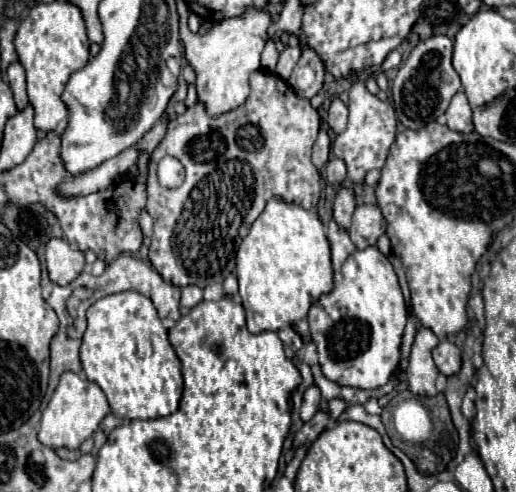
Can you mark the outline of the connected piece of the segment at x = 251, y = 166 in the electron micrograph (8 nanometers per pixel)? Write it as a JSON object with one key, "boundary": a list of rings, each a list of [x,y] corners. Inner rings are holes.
{"boundary":[[[257,70],[251,74],[249,78],[249,84],[251,84],[251,94],[247,98],[247,102],[233,110],[233,112],[227,112],[227,114],[219,114],[215,118],[207,116],[205,112],[205,106],[201,102],[197,102],[195,106],[187,108],[185,114],[177,114],[169,120],[169,128],[167,128],[167,134],[165,138],[161,140],[161,144],[155,148],[155,152],[151,154],[151,162],[149,162],[149,180],[147,180],[147,212],[149,216],[155,220],[153,224],[153,238],[151,238],[151,246],[149,246],[149,260],[153,264],[153,268],[171,284],[175,286],[187,286],[187,284],[195,284],[199,288],[205,288],[209,284],[219,284],[223,282],[233,270],[235,270],[235,254],[237,254],[237,248],[241,244],[241,240],[247,236],[251,224],[257,220],[257,216],[263,212],[265,204],[269,198],[283,198],[287,202],[293,202],[293,204],[299,204],[303,208],[315,208],[317,202],[319,202],[319,196],[321,196],[321,176],[317,172],[317,168],[311,164],[311,146],[313,142],[317,140],[317,134],[319,134],[319,124],[321,124],[321,118],[317,114],[317,110],[309,104],[309,100],[301,100],[293,88],[289,88],[289,84],[285,80],[281,80],[281,76],[277,76],[275,72],[269,72],[269,70]],[[163,156],[175,156],[183,166],[185,166],[185,182],[179,186],[179,188],[163,188],[159,182],[157,182],[157,164]]]}

